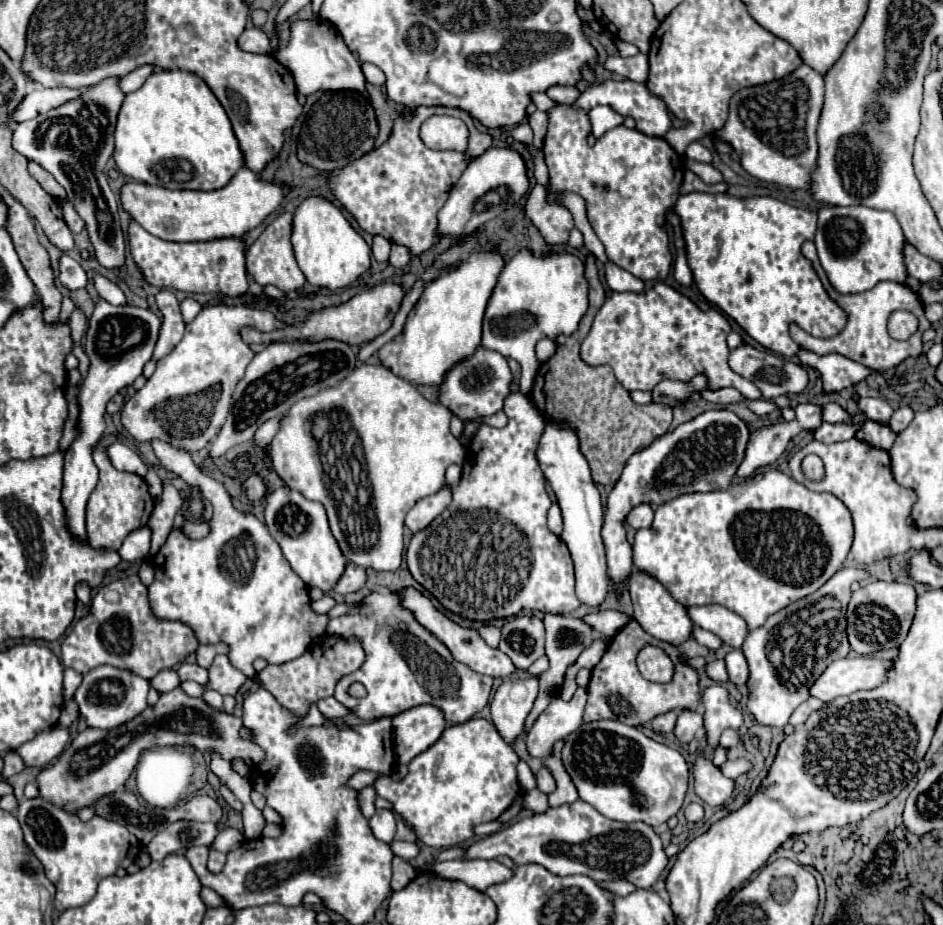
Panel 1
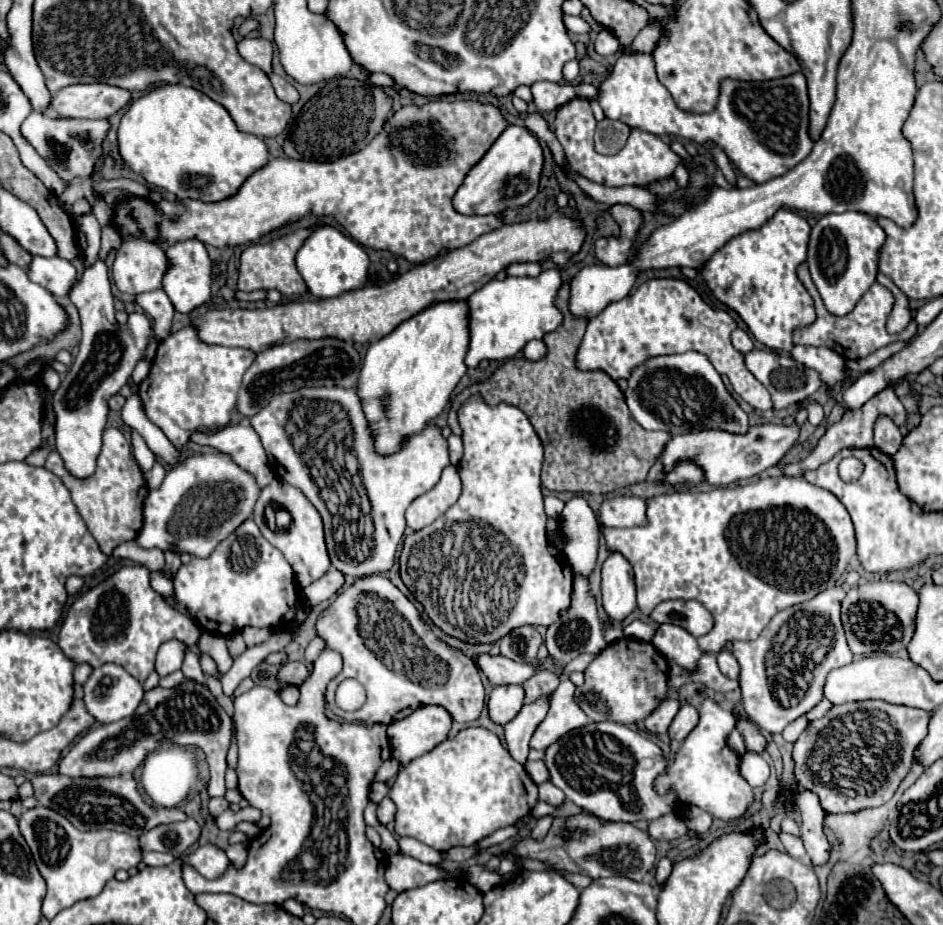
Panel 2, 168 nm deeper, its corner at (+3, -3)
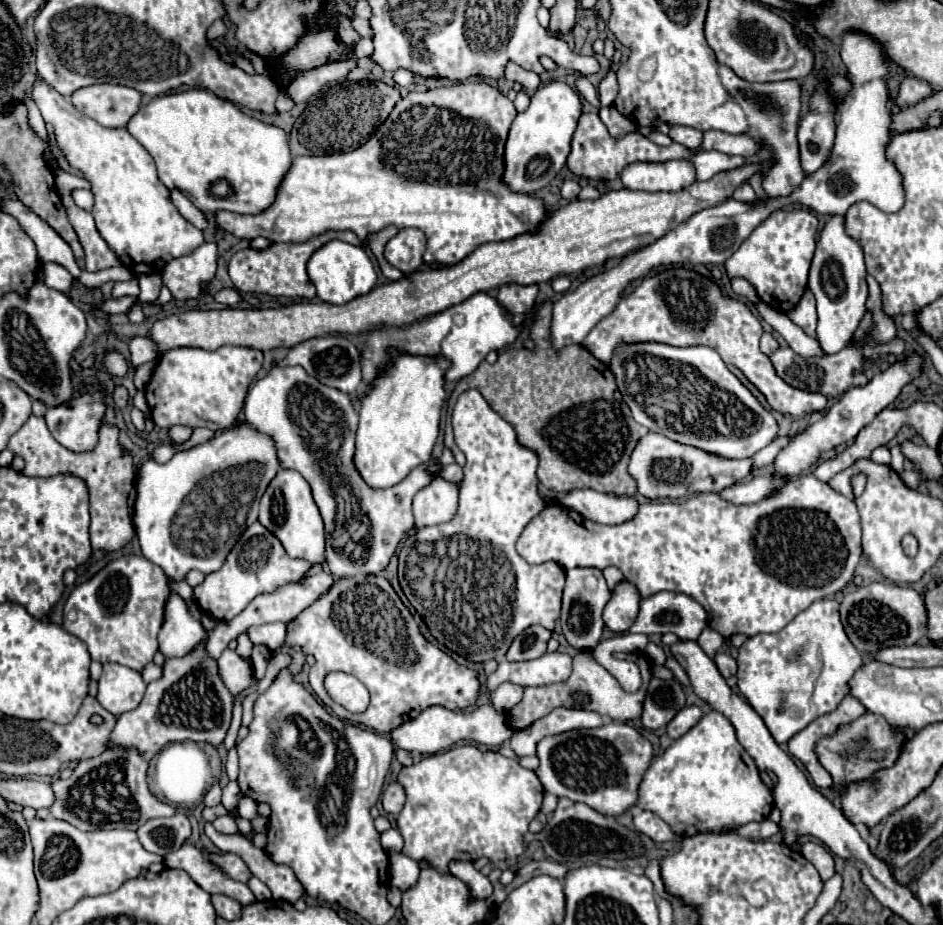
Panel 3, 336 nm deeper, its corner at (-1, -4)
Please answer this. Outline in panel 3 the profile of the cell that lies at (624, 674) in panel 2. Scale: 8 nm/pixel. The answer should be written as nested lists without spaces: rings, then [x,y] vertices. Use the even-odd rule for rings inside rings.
[[[577,652],[577,656],[573,658],[573,672],[571,676],[565,680],[565,682],[557,682],[557,684],[549,684],[549,686],[537,686],[537,688],[525,688],[525,696],[523,700],[519,702],[519,706],[515,706],[515,710],[511,710],[511,714],[507,716],[509,720],[509,726],[513,730],[521,730],[521,728],[527,728],[529,724],[533,724],[535,720],[543,718],[545,714],[549,714],[551,710],[559,708],[559,706],[565,706],[565,708],[581,708],[581,710],[593,710],[601,716],[609,716],[611,720],[621,720],[621,722],[627,722],[627,720],[635,720],[641,716],[643,712],[643,700],[645,700],[645,694],[647,694],[647,686],[649,686],[649,680],[651,680],[651,662],[649,658],[643,654],[643,652],[631,652],[631,654],[615,654],[617,658],[623,658],[623,660],[633,660],[639,664],[639,670],[641,670],[641,676],[643,676],[643,686],[639,692],[635,694],[629,694],[625,692],[617,678],[611,676],[611,672],[607,672],[601,664],[597,664],[589,652]]]

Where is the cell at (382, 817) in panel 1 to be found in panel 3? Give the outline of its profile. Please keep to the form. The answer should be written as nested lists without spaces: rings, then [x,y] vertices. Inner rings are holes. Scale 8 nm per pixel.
[[[395,782],[395,784],[389,784],[387,790],[383,792],[381,796],[381,804],[383,804],[383,810],[389,812],[389,814],[399,814],[403,804],[405,804],[405,794],[403,794],[403,788]]]

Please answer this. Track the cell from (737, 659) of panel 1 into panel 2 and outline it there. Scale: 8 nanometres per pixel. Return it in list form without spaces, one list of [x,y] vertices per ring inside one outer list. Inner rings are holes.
[[[723,649],[723,651],[717,655],[717,665],[719,665],[721,673],[727,675],[729,679],[737,679],[737,677],[739,677],[739,663],[737,663],[737,659],[731,655],[731,651]]]

